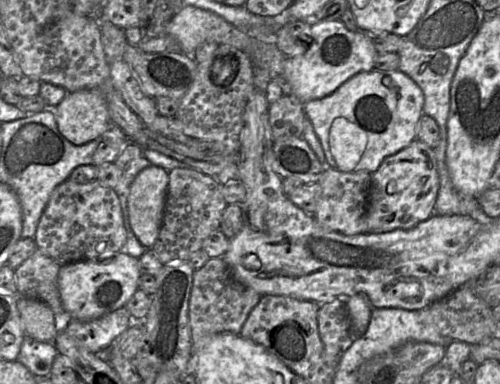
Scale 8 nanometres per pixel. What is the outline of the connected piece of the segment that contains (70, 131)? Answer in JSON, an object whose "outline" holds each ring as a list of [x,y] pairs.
{"outline":[[[97,89],[67,93],[56,108],[50,109],[59,132],[76,146],[99,139],[110,122],[106,98]]]}

